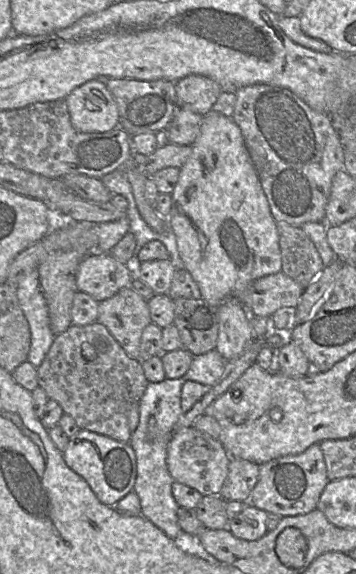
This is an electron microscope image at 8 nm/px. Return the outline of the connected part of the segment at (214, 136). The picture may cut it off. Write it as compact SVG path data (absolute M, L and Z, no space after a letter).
M211 109L203 116L199 134L191 144L191 147L192 152L186 162L181 166L179 179L171 193L171 210L168 216L168 224L175 236L175 261L178 266L184 267L191 274L199 287L201 298L210 305L218 307L221 302L229 297L240 300L241 294L254 280L281 271L282 264L277 222L271 214L267 198L263 192L258 174L245 145L242 132L231 117L227 117Z

